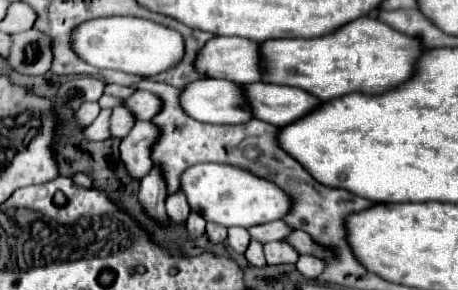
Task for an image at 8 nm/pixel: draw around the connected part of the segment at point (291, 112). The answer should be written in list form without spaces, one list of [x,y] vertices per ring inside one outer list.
[[[255,82],[243,88],[247,92],[253,116],[281,128],[307,116],[321,104],[321,100],[313,94],[293,86]]]

